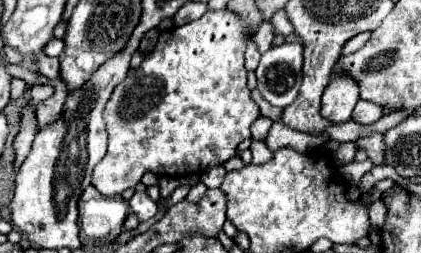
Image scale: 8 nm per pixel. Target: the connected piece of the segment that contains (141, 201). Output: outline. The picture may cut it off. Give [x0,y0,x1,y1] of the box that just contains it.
[128,192,158,222]

